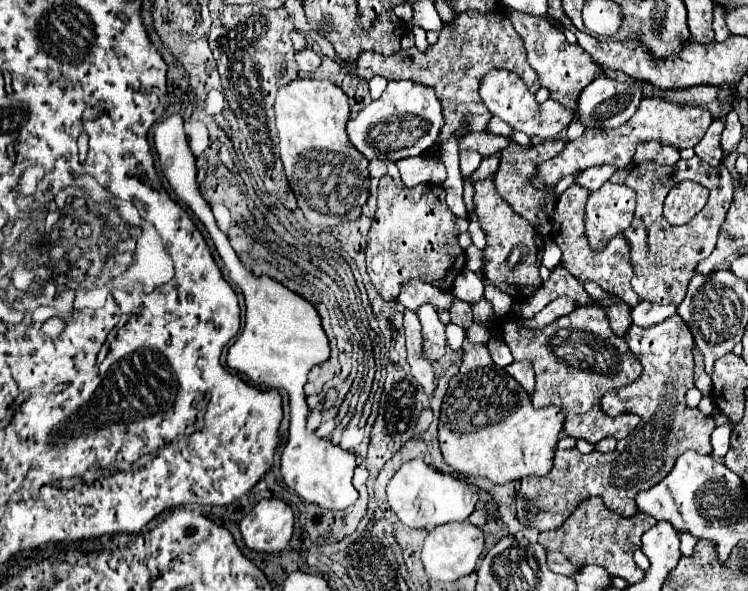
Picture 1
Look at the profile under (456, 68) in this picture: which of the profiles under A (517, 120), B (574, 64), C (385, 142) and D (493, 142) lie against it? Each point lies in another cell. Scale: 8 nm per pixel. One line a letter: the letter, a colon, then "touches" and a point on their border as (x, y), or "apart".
A: touches (500, 69)
B: touches (523, 44)
C: touches (437, 100)
D: touches (474, 132)

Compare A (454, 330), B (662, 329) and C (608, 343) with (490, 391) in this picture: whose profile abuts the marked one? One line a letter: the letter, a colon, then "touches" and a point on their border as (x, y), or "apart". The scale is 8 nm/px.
A: touches (463, 344)
B: touches (544, 474)
C: touches (548, 406)

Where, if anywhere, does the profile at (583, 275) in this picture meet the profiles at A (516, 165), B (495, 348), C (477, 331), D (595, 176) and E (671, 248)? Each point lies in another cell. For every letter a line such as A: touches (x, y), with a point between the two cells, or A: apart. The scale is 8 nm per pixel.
A: touches (552, 225)
B: apart
C: apart
D: touches (581, 187)
E: touches (631, 266)

